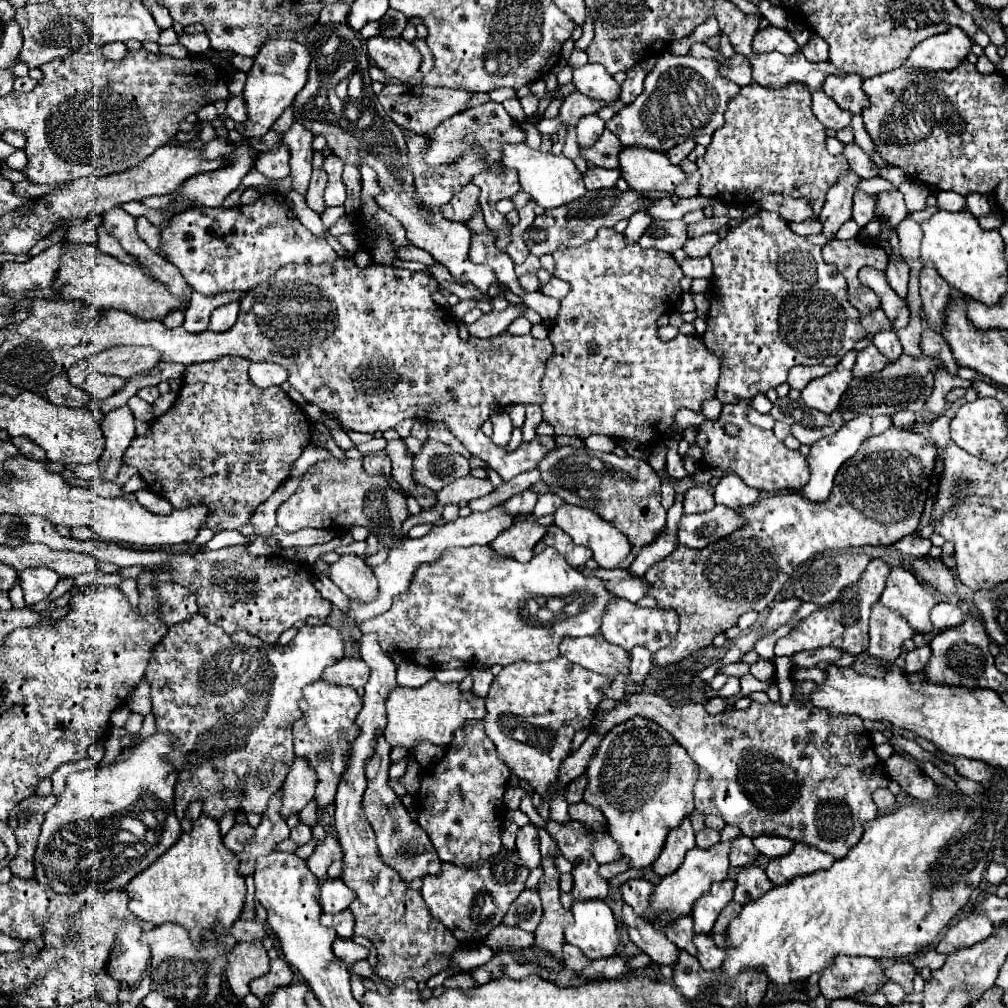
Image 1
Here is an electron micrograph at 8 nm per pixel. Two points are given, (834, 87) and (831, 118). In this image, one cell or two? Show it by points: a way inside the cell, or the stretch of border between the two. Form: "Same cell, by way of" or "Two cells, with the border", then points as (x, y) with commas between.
Two cells, with the border (822, 89), (830, 98), (832, 98), (833, 101), (836, 101), (836, 104), (840, 106), (841, 109), (849, 110), (850, 112), (852, 112), (853, 115)

